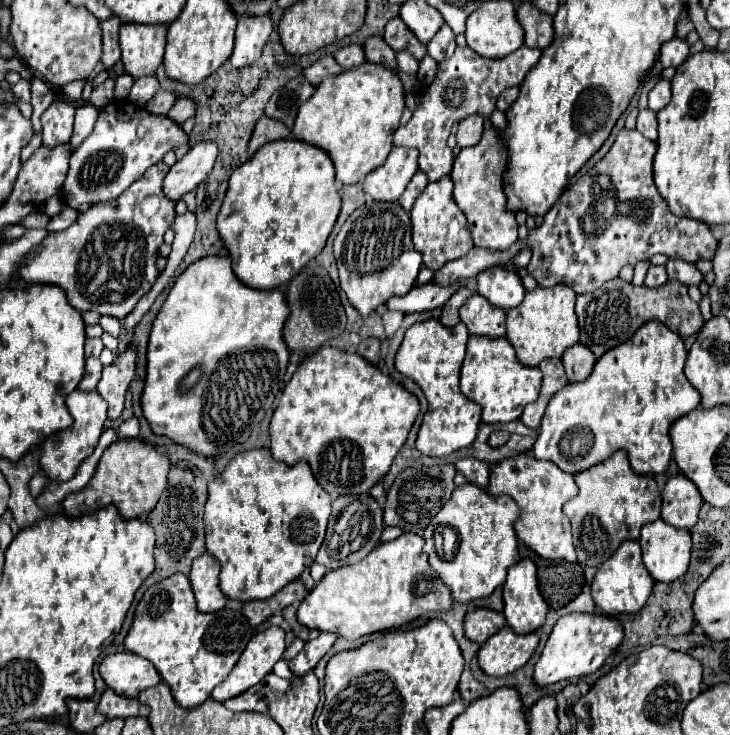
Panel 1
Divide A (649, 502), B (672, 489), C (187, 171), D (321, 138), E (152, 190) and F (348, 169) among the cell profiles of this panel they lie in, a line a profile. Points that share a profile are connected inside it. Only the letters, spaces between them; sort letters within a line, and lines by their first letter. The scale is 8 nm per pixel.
A
B
C
D F
E

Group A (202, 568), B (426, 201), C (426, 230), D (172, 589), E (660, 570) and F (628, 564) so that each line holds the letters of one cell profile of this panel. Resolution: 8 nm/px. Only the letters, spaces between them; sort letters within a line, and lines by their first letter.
A
B C
D
E
F

